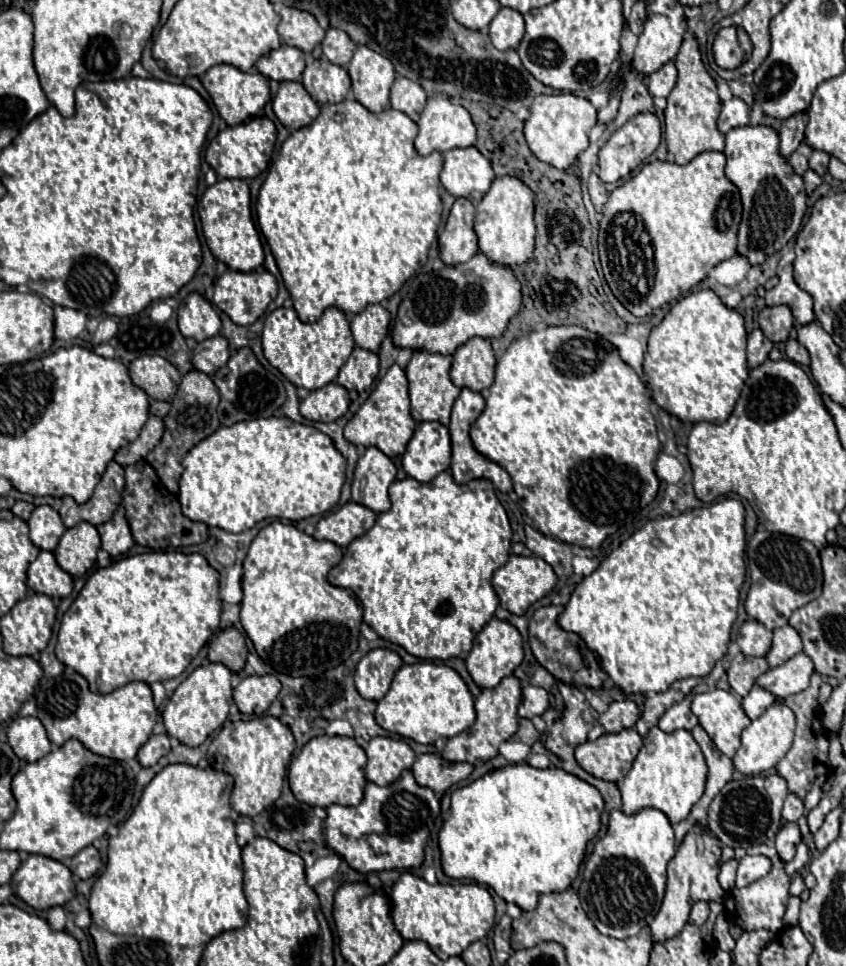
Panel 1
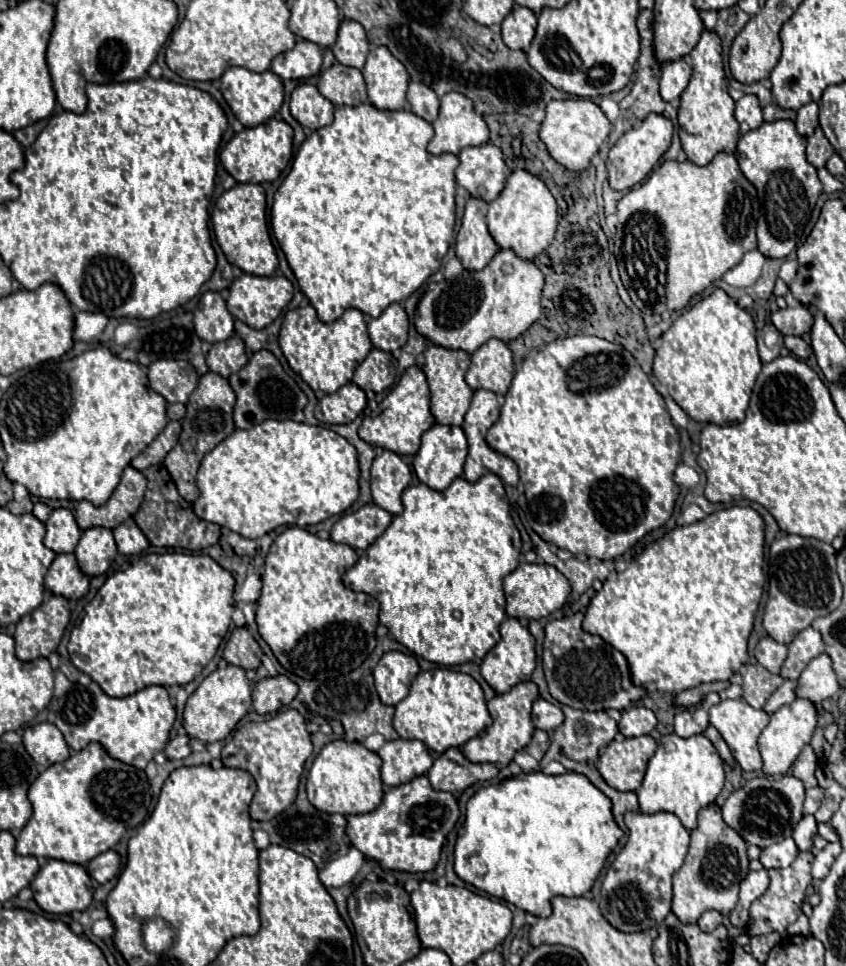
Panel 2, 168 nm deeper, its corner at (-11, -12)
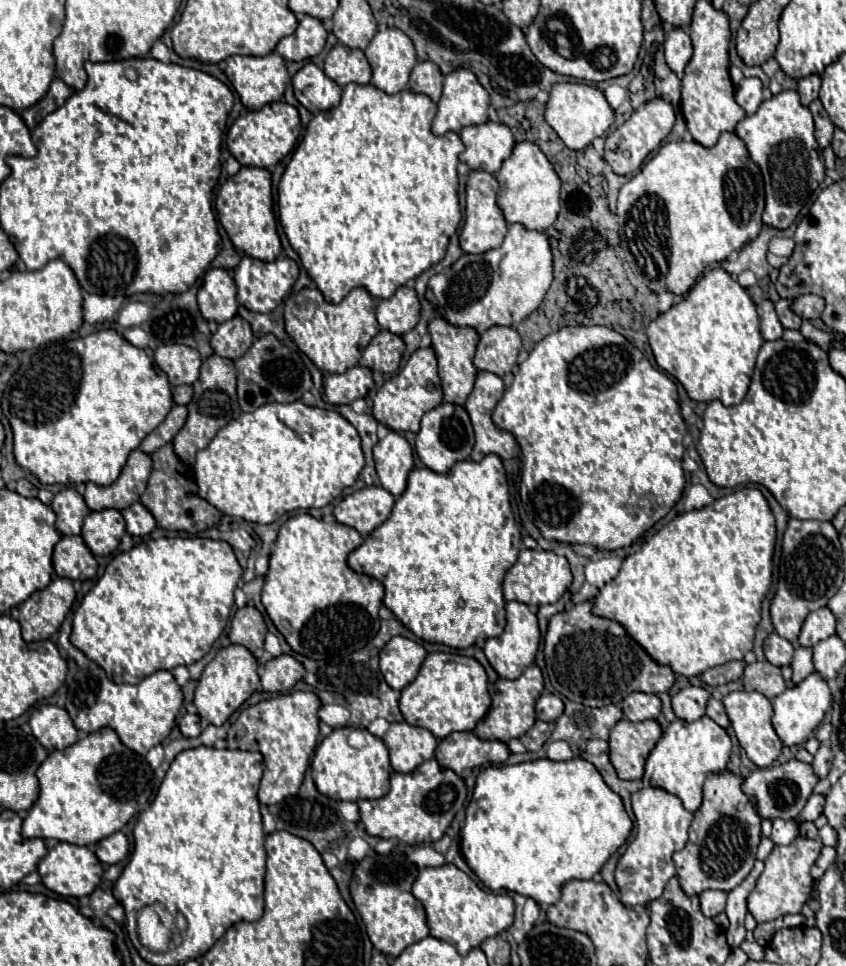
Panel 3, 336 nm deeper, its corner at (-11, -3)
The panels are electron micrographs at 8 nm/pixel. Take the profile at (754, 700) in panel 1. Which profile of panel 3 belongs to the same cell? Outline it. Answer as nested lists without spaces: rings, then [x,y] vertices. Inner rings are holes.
[[[797,646],[791,668],[793,668],[793,684],[799,684],[805,676],[813,672],[813,650]]]

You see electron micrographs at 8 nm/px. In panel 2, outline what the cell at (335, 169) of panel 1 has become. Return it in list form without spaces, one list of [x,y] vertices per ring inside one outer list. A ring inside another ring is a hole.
[[[363,103],[357,107],[337,107],[335,109],[335,121],[329,127],[313,131],[303,145],[299,147],[289,175],[283,179],[281,187],[275,193],[273,209],[271,209],[271,229],[273,235],[283,249],[289,267],[293,269],[299,289],[305,293],[309,303],[315,307],[319,321],[331,323],[343,315],[347,309],[359,309],[361,313],[369,317],[381,315],[389,305],[405,301],[411,293],[415,293],[427,279],[433,275],[439,267],[449,249],[449,239],[453,237],[455,229],[455,169],[459,165],[459,159],[451,153],[443,153],[439,157],[431,155],[427,151],[427,143],[433,137],[433,127],[423,121],[421,117],[413,115],[411,111],[379,111],[371,103]]]

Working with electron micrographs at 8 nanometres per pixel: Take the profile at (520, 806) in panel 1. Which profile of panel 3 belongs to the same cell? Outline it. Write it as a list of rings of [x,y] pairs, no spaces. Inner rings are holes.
[[[539,758],[533,762],[521,762],[521,764],[505,764],[505,766],[489,766],[477,776],[477,784],[473,790],[473,800],[466,808],[465,828],[461,830],[461,852],[465,856],[467,866],[477,874],[477,878],[491,890],[511,890],[517,894],[523,894],[527,898],[533,898],[541,906],[555,904],[561,898],[561,886],[569,880],[591,880],[603,864],[609,860],[609,856],[629,838],[633,830],[633,822],[629,814],[625,812],[625,806],[609,786],[605,786],[605,780],[601,778],[599,770],[587,762],[585,758],[571,758],[567,762],[553,762],[549,758]]]

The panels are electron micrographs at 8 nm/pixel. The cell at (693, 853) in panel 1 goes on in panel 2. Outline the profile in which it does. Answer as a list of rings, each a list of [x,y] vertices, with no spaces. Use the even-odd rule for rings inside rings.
[[[717,805],[705,807],[699,813],[699,825],[691,831],[691,845],[685,863],[673,875],[673,915],[677,915],[681,923],[697,923],[705,911],[715,909],[723,915],[723,924],[728,930],[731,943],[748,945],[750,937],[747,931],[734,927],[729,920],[733,907],[737,905],[739,883],[745,879],[747,871],[747,843],[737,835],[737,831],[723,823]]]

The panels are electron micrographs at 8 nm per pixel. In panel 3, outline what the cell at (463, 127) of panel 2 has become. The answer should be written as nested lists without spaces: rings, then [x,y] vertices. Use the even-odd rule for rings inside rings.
[[[457,68],[445,76],[443,96],[439,110],[433,120],[433,134],[443,136],[445,132],[461,132],[471,124],[483,124],[489,110],[489,94],[477,82],[477,76],[465,68]]]

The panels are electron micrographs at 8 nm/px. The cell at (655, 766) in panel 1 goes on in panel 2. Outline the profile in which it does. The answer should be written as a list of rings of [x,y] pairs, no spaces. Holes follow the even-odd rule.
[[[675,733],[665,735],[655,755],[649,759],[643,785],[637,791],[641,813],[645,815],[653,815],[659,811],[673,813],[679,817],[685,829],[693,831],[697,827],[697,813],[703,807],[715,803],[715,799],[721,795],[723,781],[725,781],[723,761],[705,735],[693,735],[687,739],[677,737]]]

